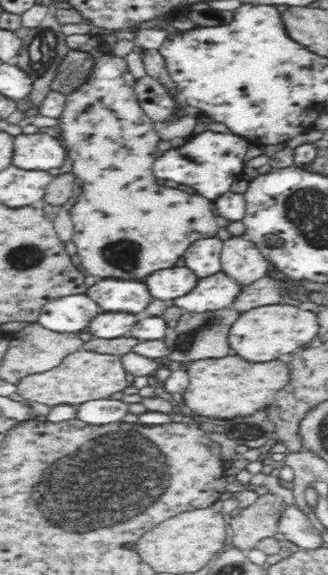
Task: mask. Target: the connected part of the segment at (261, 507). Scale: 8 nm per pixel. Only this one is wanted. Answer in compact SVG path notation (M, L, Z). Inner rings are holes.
M272 493L263 494L250 506L233 517L228 517L228 532L233 547L244 552L255 549L259 541L274 538L278 533L277 521L284 501Z

